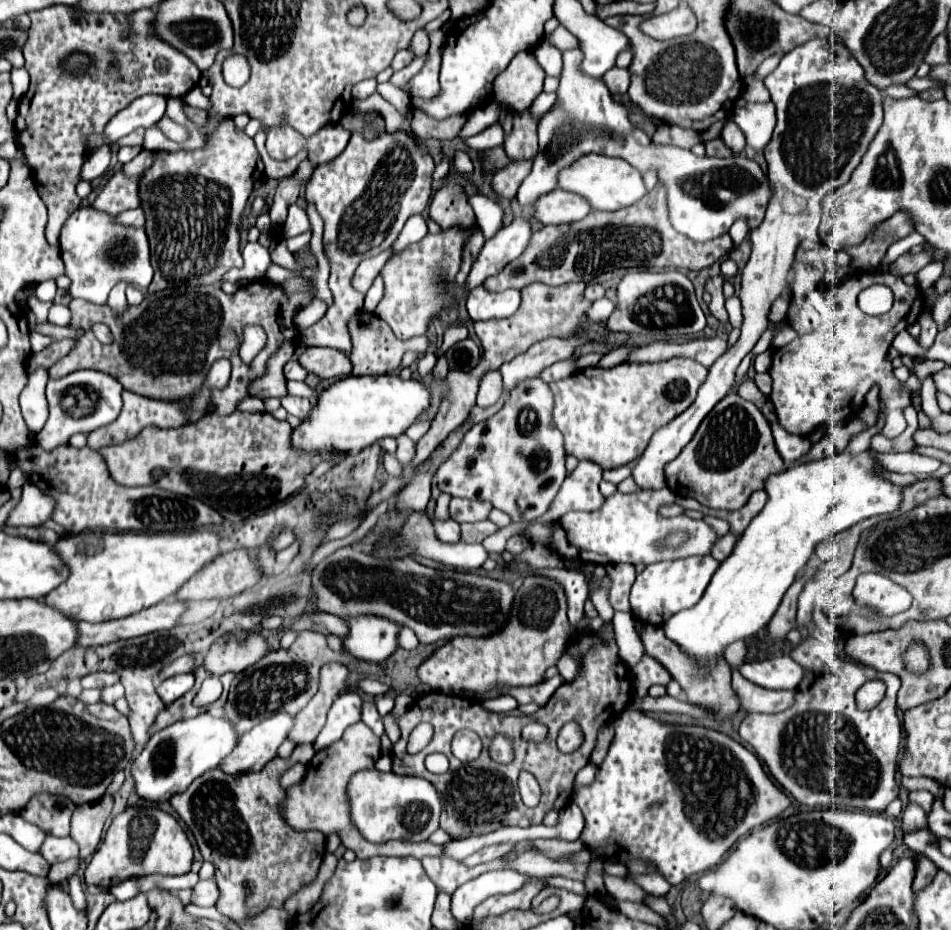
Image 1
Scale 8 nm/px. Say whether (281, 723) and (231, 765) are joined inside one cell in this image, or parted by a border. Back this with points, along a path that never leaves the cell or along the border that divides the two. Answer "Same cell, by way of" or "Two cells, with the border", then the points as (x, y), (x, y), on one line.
Same cell, by way of (259, 747)

